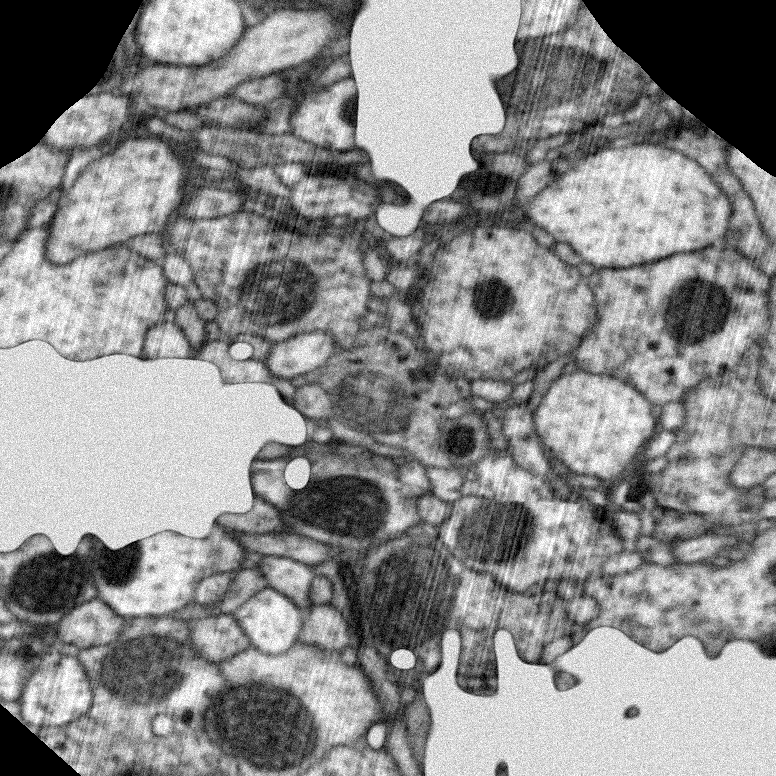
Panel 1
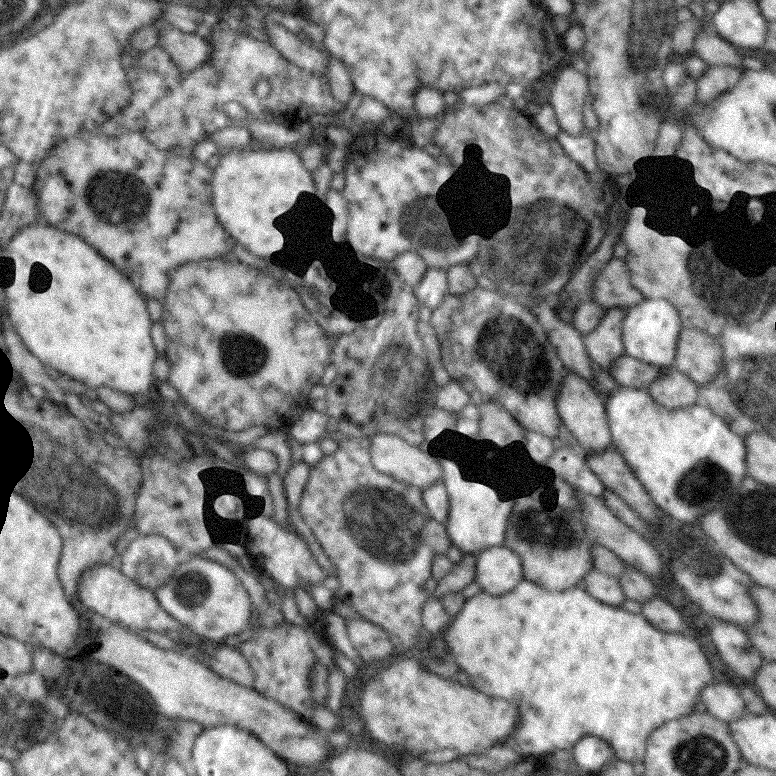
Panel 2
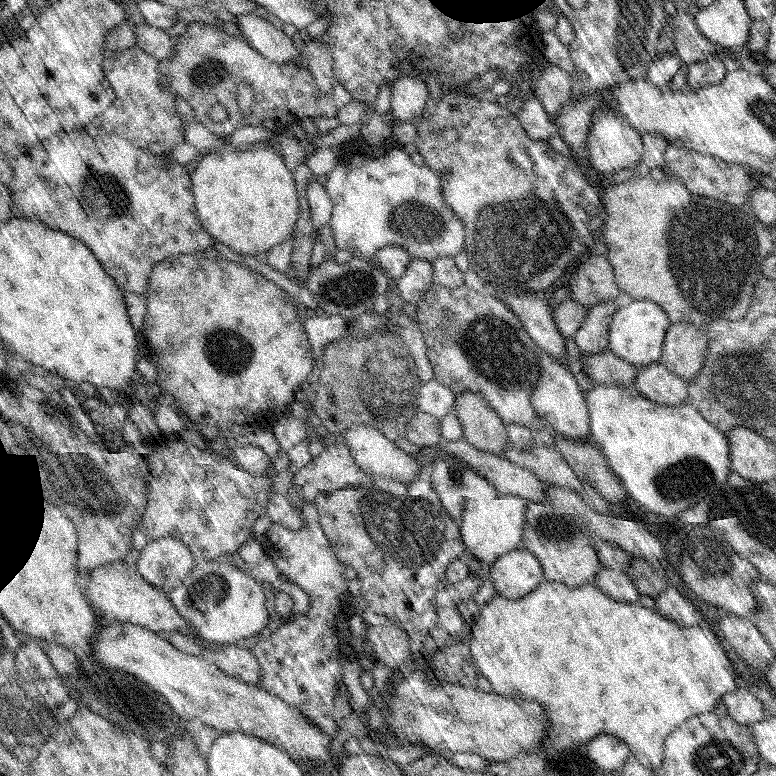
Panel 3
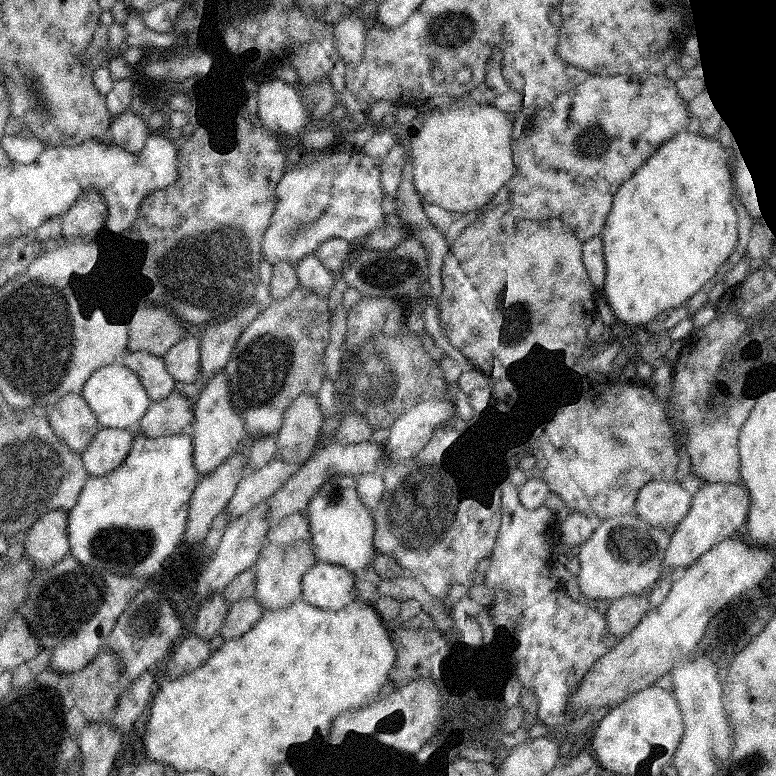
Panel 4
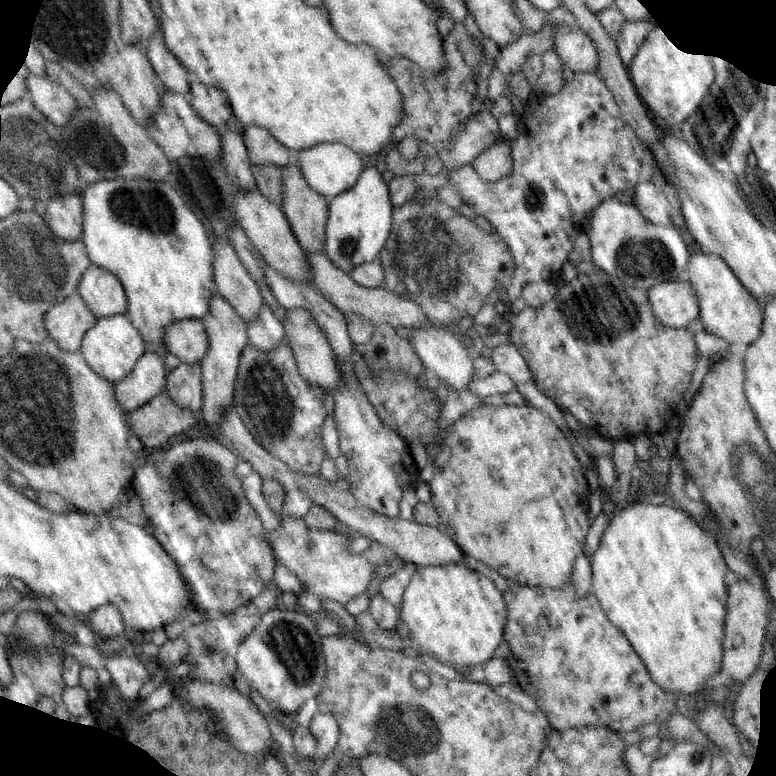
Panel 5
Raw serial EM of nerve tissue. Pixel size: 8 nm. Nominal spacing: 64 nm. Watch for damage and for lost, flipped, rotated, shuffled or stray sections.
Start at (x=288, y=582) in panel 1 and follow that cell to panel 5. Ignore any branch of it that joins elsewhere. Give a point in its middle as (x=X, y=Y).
(x=147, y=379)

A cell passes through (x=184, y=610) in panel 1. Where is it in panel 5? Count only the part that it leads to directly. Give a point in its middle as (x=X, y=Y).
(x=187, y=339)

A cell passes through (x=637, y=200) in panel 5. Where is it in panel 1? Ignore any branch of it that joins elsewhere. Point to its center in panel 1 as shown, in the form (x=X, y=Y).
(x=264, y=89)

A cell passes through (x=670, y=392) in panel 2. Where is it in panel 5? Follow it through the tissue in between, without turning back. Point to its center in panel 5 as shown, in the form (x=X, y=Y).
(x=100, y=290)

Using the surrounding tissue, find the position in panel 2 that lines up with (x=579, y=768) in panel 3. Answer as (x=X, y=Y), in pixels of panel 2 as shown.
(x=564, y=767)

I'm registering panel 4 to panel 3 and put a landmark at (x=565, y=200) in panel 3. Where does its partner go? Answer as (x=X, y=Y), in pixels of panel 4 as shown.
(x=152, y=248)

